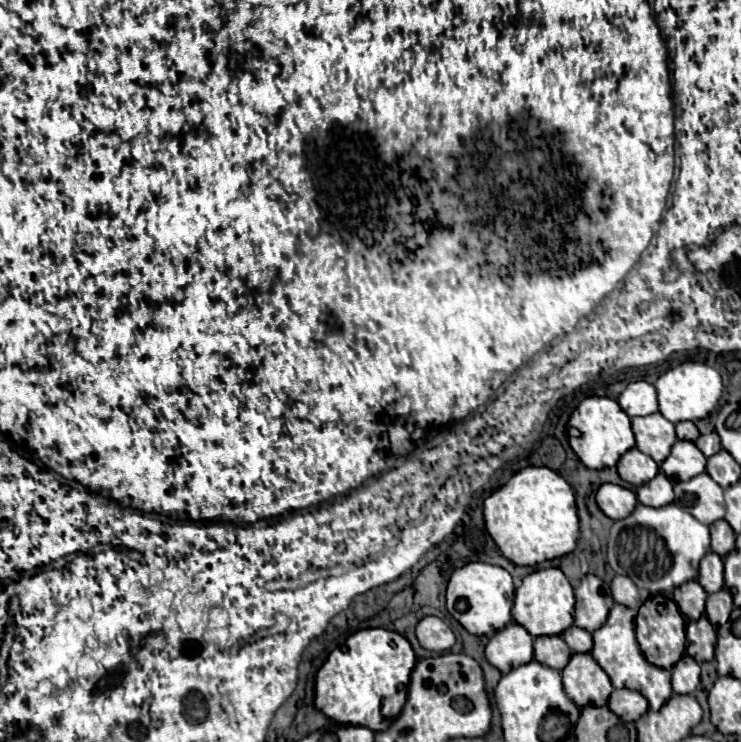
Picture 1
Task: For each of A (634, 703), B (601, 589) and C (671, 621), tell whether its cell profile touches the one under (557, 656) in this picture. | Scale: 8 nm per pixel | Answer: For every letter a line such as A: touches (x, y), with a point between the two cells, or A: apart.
A: apart
B: apart
C: apart

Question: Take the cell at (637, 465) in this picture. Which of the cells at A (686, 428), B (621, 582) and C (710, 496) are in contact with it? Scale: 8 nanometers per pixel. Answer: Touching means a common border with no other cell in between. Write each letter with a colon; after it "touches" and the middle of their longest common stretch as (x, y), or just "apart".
A: apart
B: apart
C: apart

